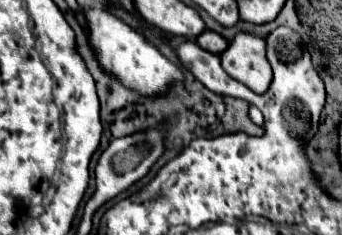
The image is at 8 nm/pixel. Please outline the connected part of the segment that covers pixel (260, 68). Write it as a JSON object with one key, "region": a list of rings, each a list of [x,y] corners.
{"region":[[[238,33],[228,49],[220,55],[222,69],[254,93],[264,93],[272,81],[272,69],[266,61],[264,39]]]}

